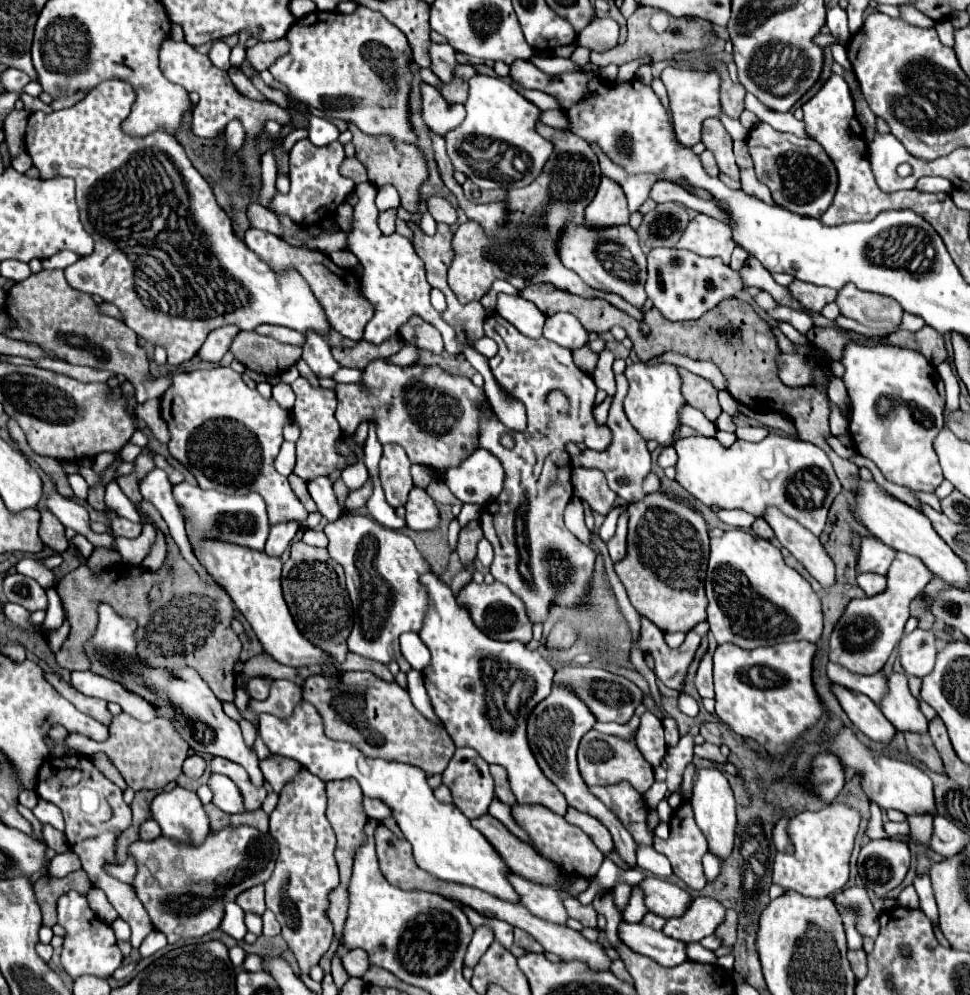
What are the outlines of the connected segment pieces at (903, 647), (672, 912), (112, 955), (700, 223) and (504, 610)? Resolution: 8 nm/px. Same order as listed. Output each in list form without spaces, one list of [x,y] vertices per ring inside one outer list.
[[[915,629],[909,635],[903,635],[899,643],[899,655],[901,655],[901,665],[907,675],[913,677],[925,677],[933,671],[935,665],[935,635],[931,631]]]
[[[649,875],[643,883],[639,883],[639,887],[643,887],[643,891],[647,891],[647,907],[651,913],[661,915],[665,919],[671,917],[683,917],[689,903],[693,901],[693,897],[677,887],[675,883],[667,881],[667,879],[659,879]]]
[[[77,891],[65,893],[59,899],[57,913],[59,913],[59,925],[63,925],[67,931],[63,953],[61,953],[61,963],[63,963],[63,969],[71,975],[71,979],[77,979],[81,975],[97,975],[103,979],[111,977],[113,971],[123,963],[123,953],[117,947],[113,929],[101,919],[97,919],[97,915],[89,909],[85,895]]]
[[[697,215],[687,225],[677,247],[689,249],[703,257],[719,257],[725,265],[729,265],[735,243],[731,243],[731,229],[727,223],[707,215]]]
[[[469,581],[457,595],[459,603],[467,603],[467,609],[471,611],[471,619],[475,619],[475,625],[491,635],[491,639],[499,639],[499,641],[521,641],[521,643],[529,643],[531,641],[531,621],[525,615],[525,607],[523,601],[513,595],[509,591],[507,585],[503,583],[475,583]]]

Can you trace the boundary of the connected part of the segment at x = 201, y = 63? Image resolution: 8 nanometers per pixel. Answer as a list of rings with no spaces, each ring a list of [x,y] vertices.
[[[165,39],[161,43],[161,49],[159,49],[159,61],[161,61],[161,71],[163,75],[171,81],[171,83],[177,83],[181,85],[183,89],[187,91],[195,91],[201,95],[201,101],[199,105],[193,109],[193,121],[191,121],[191,131],[195,137],[217,137],[231,119],[241,119],[243,127],[245,127],[245,133],[247,133],[247,141],[245,141],[245,149],[243,149],[243,165],[247,169],[247,175],[245,175],[245,185],[249,187],[249,195],[251,195],[251,201],[255,199],[255,189],[259,187],[259,171],[261,171],[261,163],[259,163],[259,155],[255,151],[257,147],[257,139],[261,137],[261,131],[265,127],[265,121],[267,119],[275,119],[279,121],[281,125],[283,123],[289,123],[289,115],[285,109],[281,109],[279,105],[271,103],[271,101],[265,101],[265,103],[259,103],[259,101],[253,101],[245,95],[241,95],[227,71],[221,71],[217,69],[209,57],[201,57],[201,53],[197,53],[193,47],[187,47],[187,43],[177,43],[173,39]]]

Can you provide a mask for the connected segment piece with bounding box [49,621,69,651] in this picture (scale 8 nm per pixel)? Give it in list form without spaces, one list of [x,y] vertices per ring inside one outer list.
[[[65,621],[65,625],[59,627],[59,631],[53,631],[53,633],[49,635],[49,647],[51,647],[53,651],[57,651],[57,649],[61,647],[61,643],[65,641],[67,635],[69,635],[69,623]]]

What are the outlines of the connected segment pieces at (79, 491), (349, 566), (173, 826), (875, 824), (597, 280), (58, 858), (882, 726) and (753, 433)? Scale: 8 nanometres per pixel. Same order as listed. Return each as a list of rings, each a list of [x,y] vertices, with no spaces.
[[[75,473],[75,475],[67,476],[67,480],[77,499],[81,499],[81,501],[86,500],[90,487],[85,479],[83,479],[79,473]]]
[[[343,513],[337,521],[327,523],[325,535],[329,537],[329,555],[345,569],[347,591],[353,603],[355,625],[349,635],[349,651],[385,665],[397,661],[397,657],[401,655],[399,635],[407,631],[419,633],[419,627],[423,625],[423,615],[427,611],[427,593],[419,587],[419,575],[423,571],[431,571],[429,563],[421,557],[421,553],[415,549],[415,543],[407,535],[387,529],[365,515]]]
[[[175,787],[169,793],[161,791],[153,799],[151,811],[165,837],[199,845],[209,833],[209,817],[201,799],[183,787]]]
[[[871,803],[871,819],[869,819],[869,825],[865,829],[865,835],[869,839],[883,839],[883,837],[887,837],[885,829],[883,829],[883,821],[881,821],[881,809],[875,807],[873,803]]]
[[[567,225],[561,235],[559,255],[565,267],[573,269],[591,289],[615,293],[623,297],[627,303],[631,303],[633,307],[643,309],[643,303],[647,301],[647,293],[645,293],[647,259],[639,247],[637,233],[629,225],[607,227],[607,231],[591,231],[585,225],[581,227]]]
[[[68,849],[63,854],[57,854],[50,862],[49,873],[52,877],[65,877],[70,872],[78,870],[81,868],[81,862],[77,855]]]
[[[837,683],[831,685],[831,691],[837,697],[837,701],[841,703],[843,711],[847,713],[851,723],[861,733],[865,733],[873,741],[883,741],[883,743],[891,743],[893,741],[895,727],[879,711],[879,705],[875,705],[867,695],[855,693],[855,691],[845,689],[845,687],[837,685]]]
[[[739,427],[737,429],[737,439],[745,439],[745,441],[763,441],[767,437],[767,429],[765,427]]]

